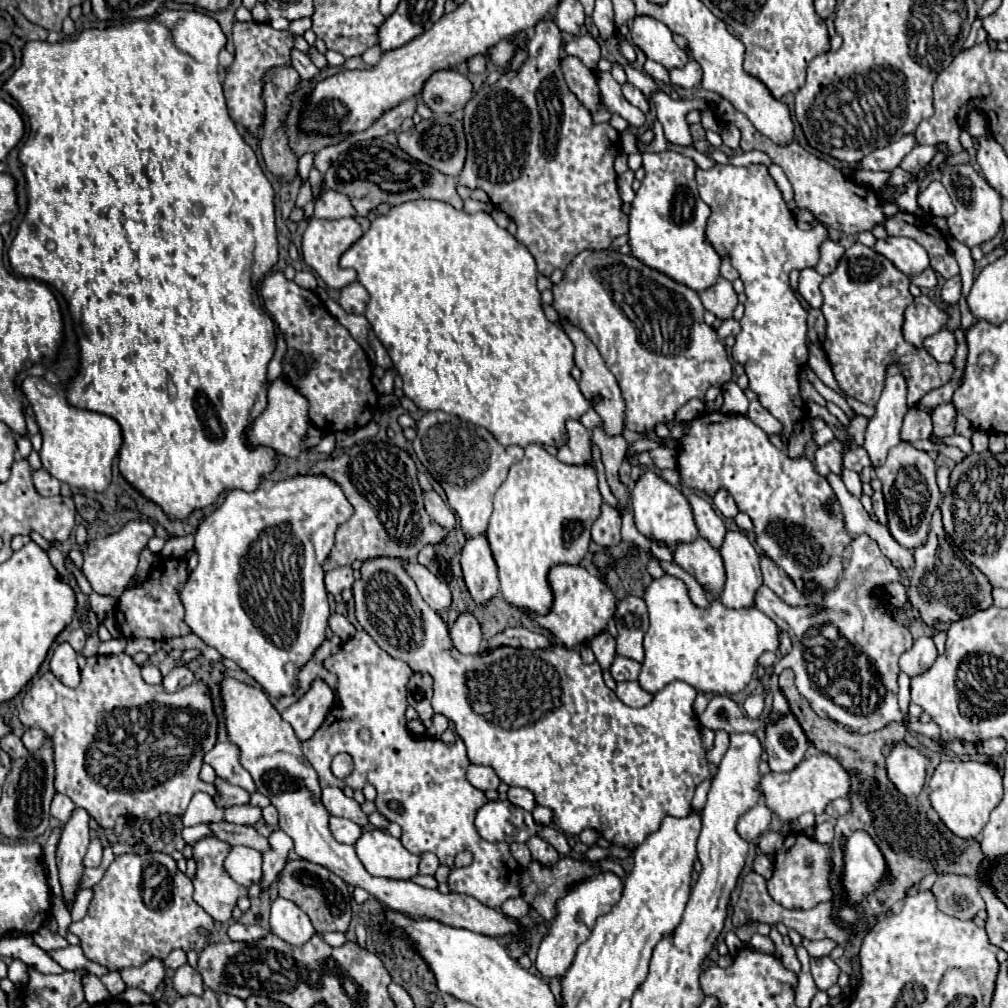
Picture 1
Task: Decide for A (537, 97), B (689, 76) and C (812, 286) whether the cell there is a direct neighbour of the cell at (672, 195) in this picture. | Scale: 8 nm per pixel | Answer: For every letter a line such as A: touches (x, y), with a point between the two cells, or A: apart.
A: touches (628, 225)
B: apart
C: apart

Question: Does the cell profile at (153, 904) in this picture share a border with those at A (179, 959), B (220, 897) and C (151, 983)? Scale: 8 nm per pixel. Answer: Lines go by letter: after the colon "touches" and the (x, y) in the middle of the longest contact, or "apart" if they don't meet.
A: touches (172, 951)
B: touches (200, 905)
C: touches (143, 964)

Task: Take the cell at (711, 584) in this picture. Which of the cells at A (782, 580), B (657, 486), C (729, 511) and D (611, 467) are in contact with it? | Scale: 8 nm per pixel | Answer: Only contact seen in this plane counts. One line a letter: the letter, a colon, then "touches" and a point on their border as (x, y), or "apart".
A: apart
B: touches (684, 541)
C: apart
D: apart

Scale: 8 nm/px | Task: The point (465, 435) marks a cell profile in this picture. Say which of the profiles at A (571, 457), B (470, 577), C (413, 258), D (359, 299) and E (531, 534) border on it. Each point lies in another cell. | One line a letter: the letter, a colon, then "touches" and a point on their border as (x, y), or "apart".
A: apart
B: touches (476, 535)
C: touches (475, 425)
D: apart
E: touches (500, 485)

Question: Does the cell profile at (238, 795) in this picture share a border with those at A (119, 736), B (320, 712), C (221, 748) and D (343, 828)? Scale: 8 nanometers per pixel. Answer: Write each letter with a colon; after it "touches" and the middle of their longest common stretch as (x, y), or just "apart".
A: touches (216, 789)
B: apart
C: touches (233, 784)
D: apart

